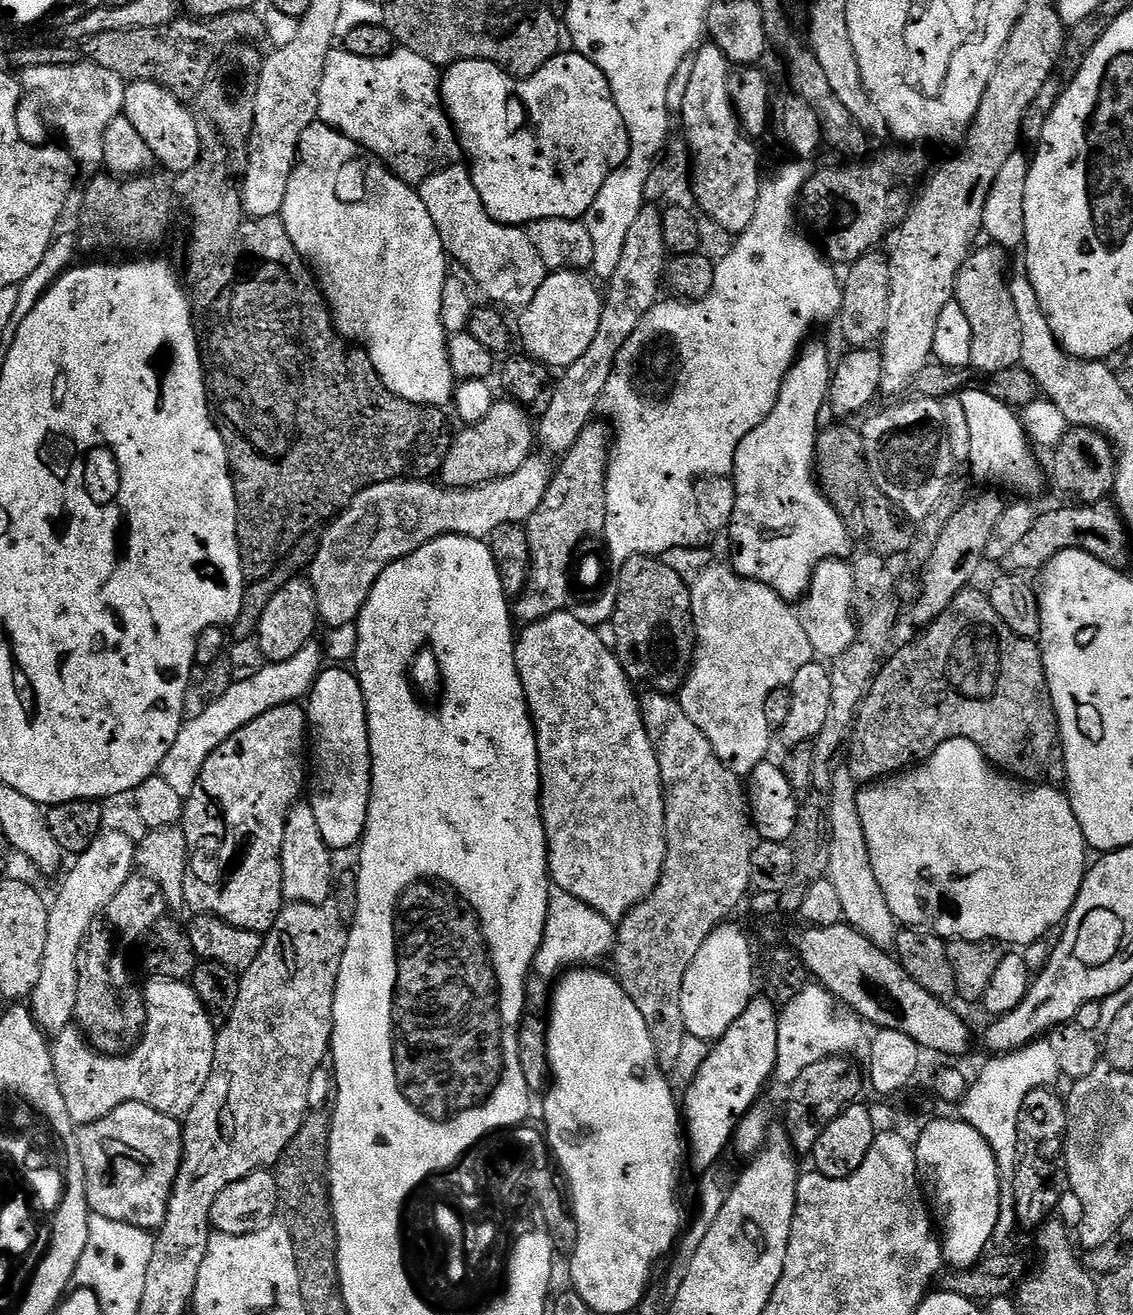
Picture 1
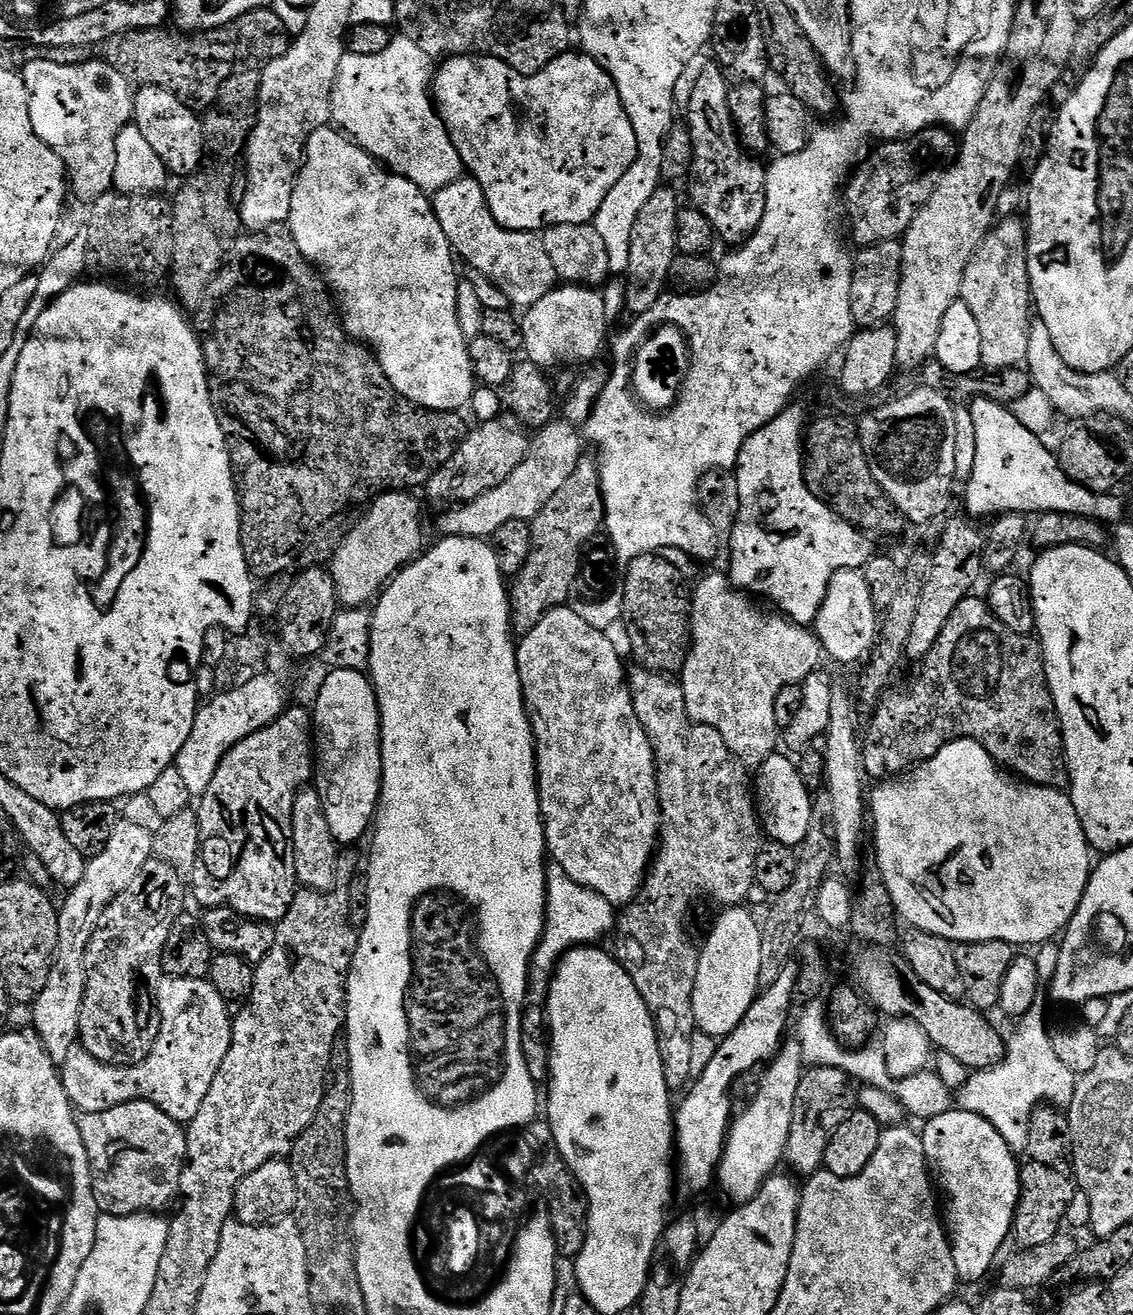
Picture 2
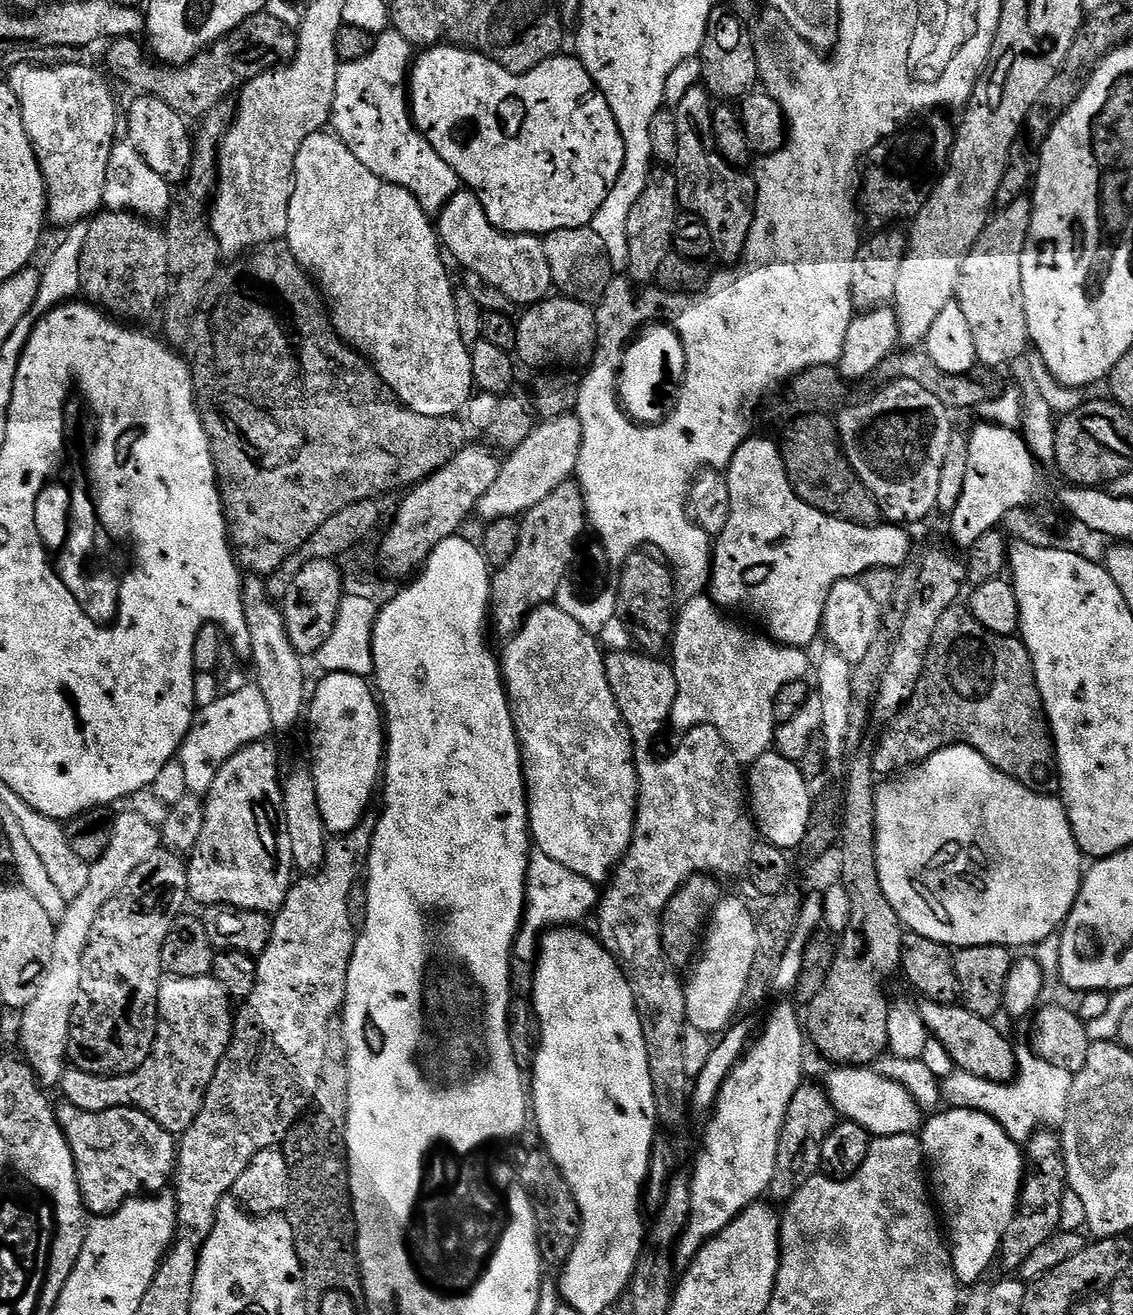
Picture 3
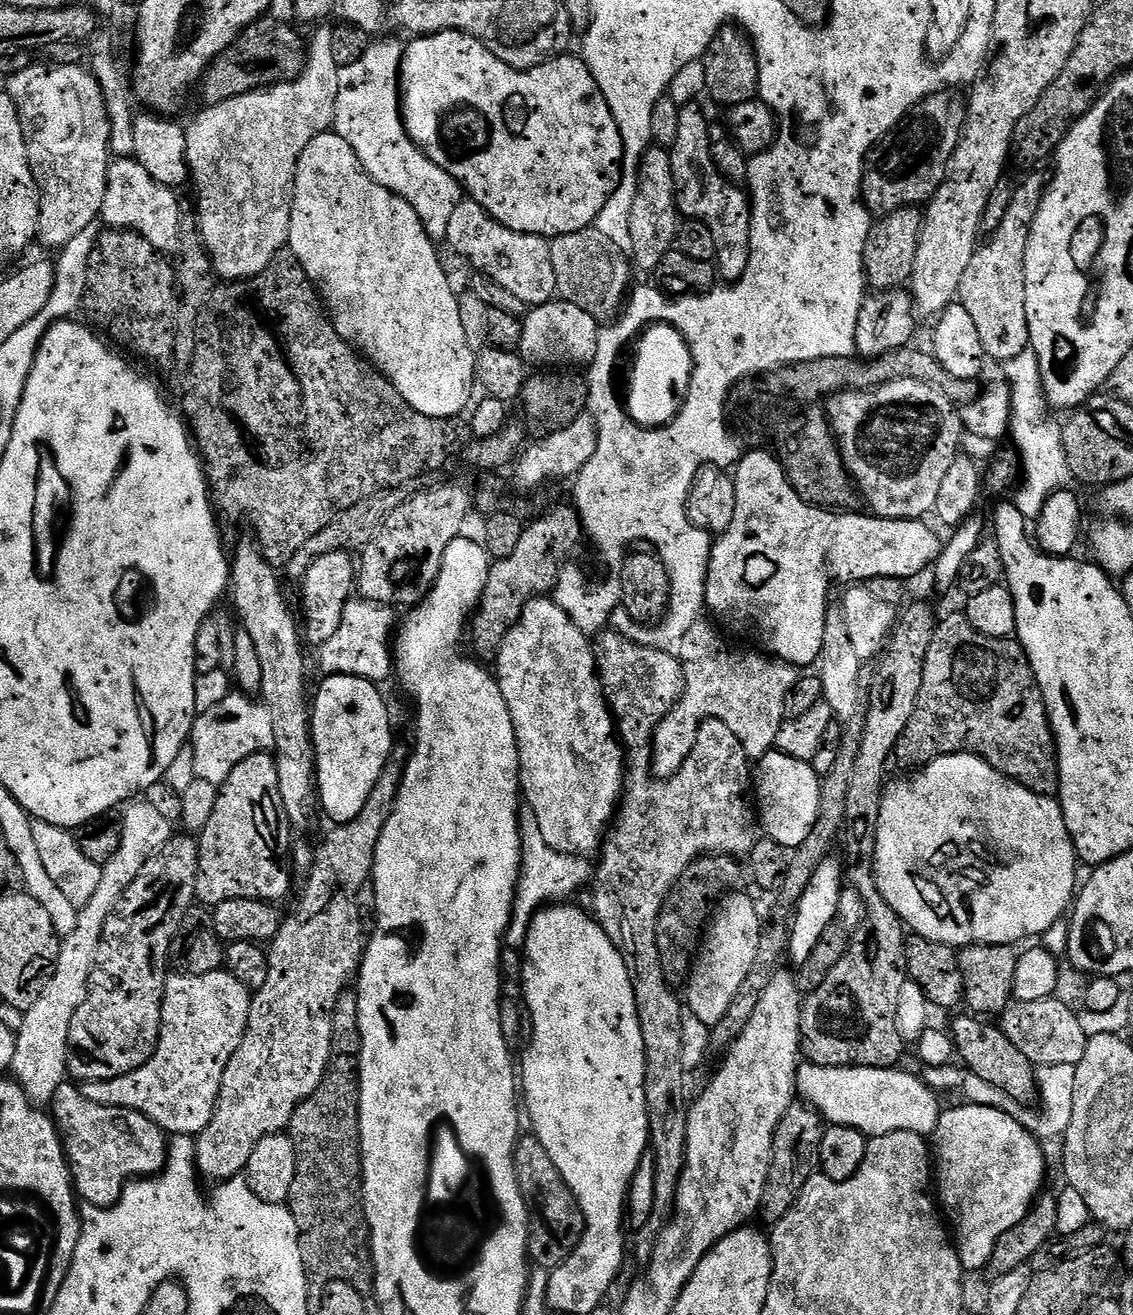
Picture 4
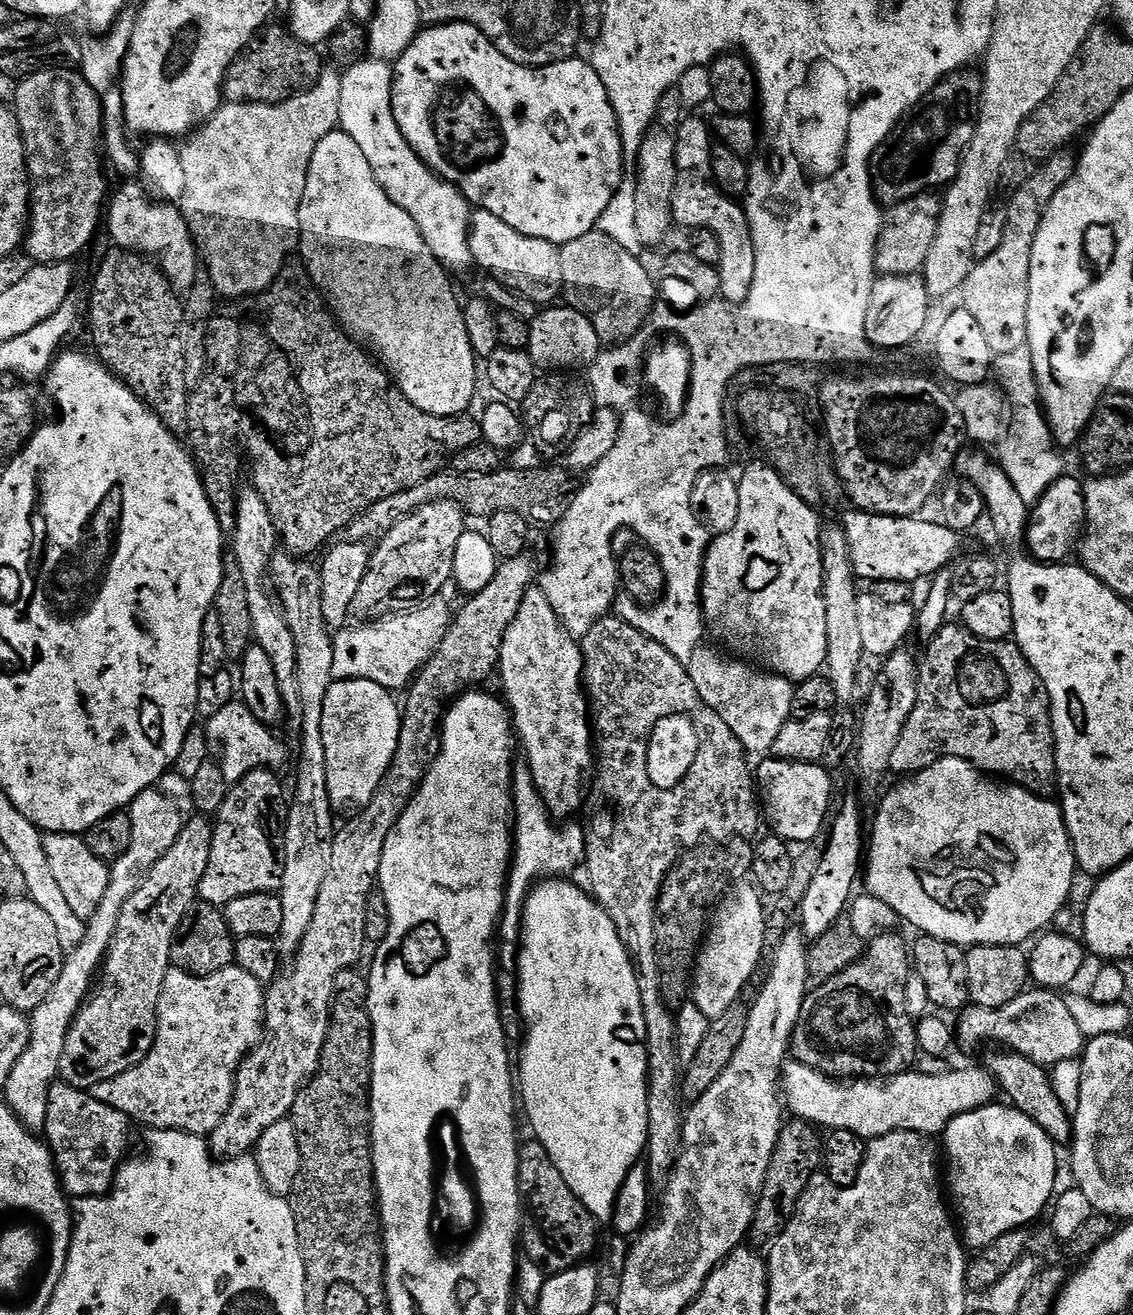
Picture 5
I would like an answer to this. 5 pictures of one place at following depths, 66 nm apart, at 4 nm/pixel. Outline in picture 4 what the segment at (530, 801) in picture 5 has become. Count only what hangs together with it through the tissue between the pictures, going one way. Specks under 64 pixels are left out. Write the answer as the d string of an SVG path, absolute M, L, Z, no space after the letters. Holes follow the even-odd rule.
M530 811L520 814L521 877L516 888L514 922L520 931L527 931L532 917L547 904L562 900L584 887L593 879L593 863L583 856L572 856L567 852L554 850L543 838L538 820Z

